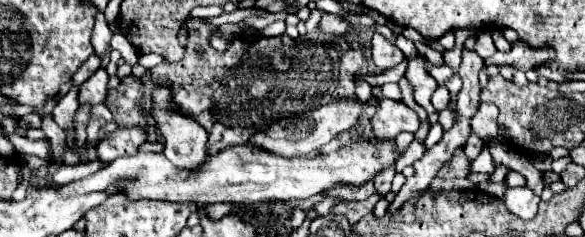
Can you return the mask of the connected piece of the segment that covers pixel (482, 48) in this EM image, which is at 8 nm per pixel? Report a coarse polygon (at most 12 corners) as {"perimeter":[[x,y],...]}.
{"perimeter":[[480,32],[476,50],[482,58],[496,52],[490,32]]}

